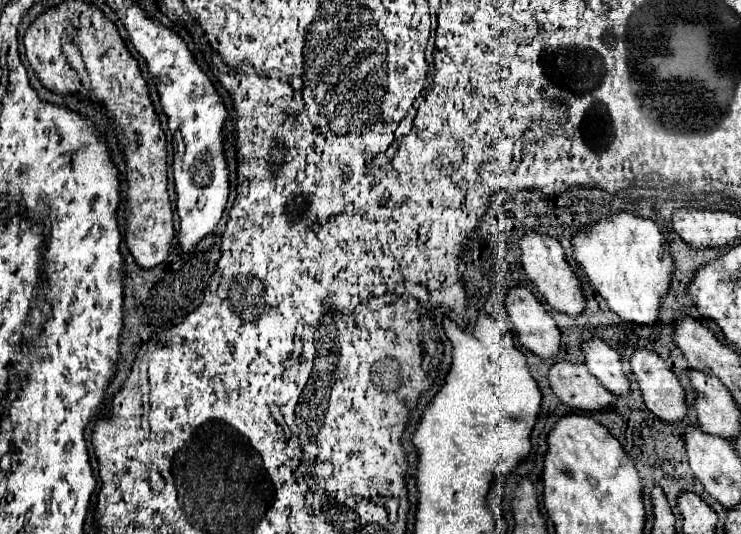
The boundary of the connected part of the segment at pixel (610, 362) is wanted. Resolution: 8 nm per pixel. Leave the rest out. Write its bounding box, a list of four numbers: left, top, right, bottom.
[583,338,629,396]

